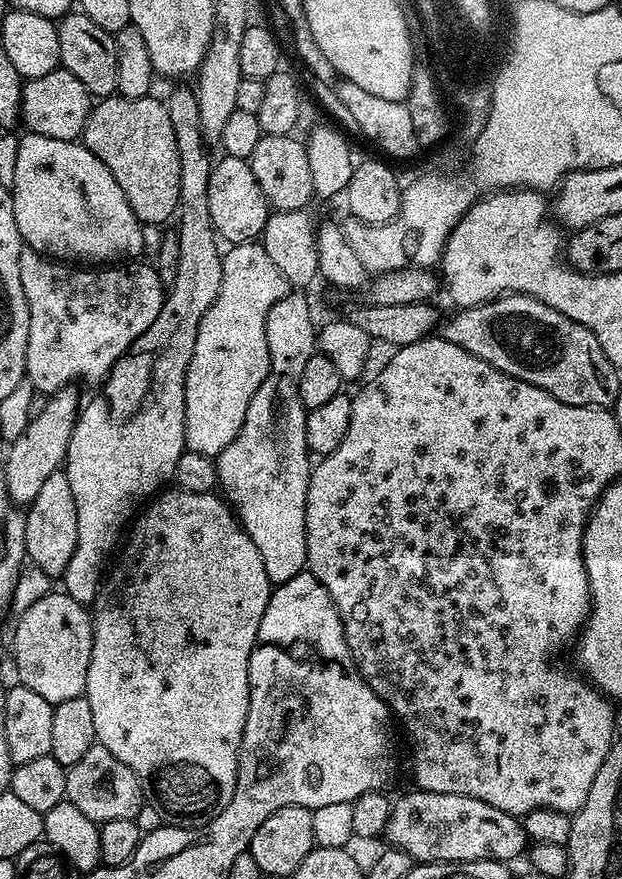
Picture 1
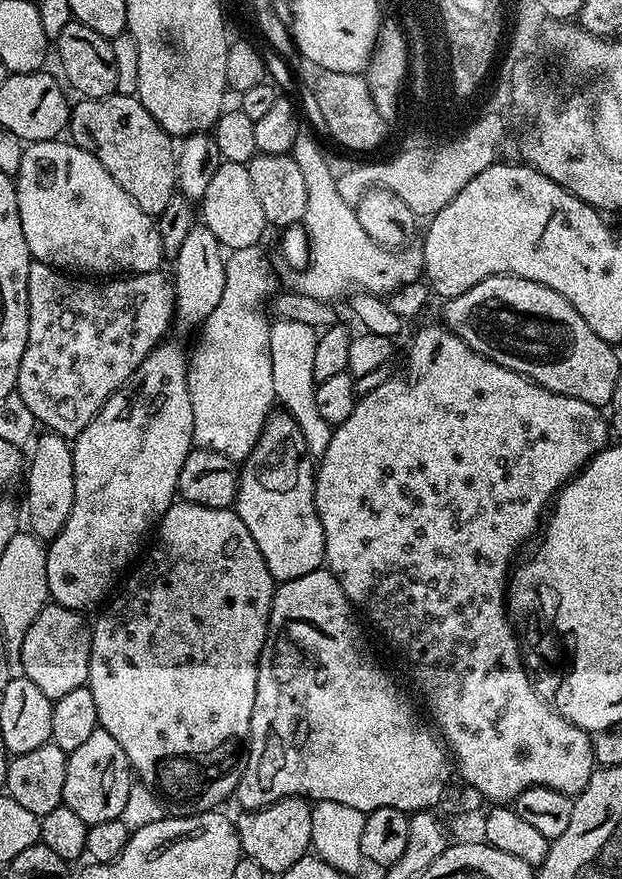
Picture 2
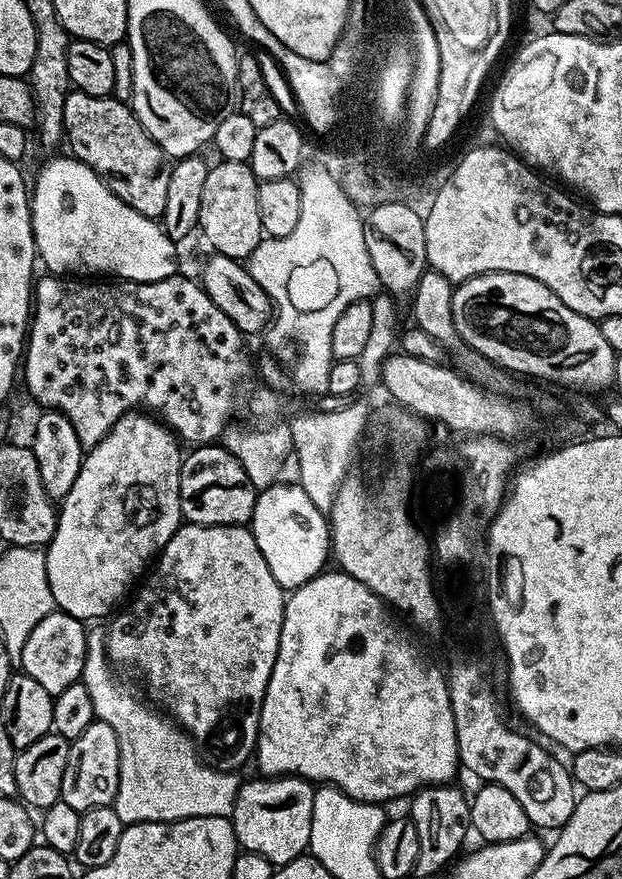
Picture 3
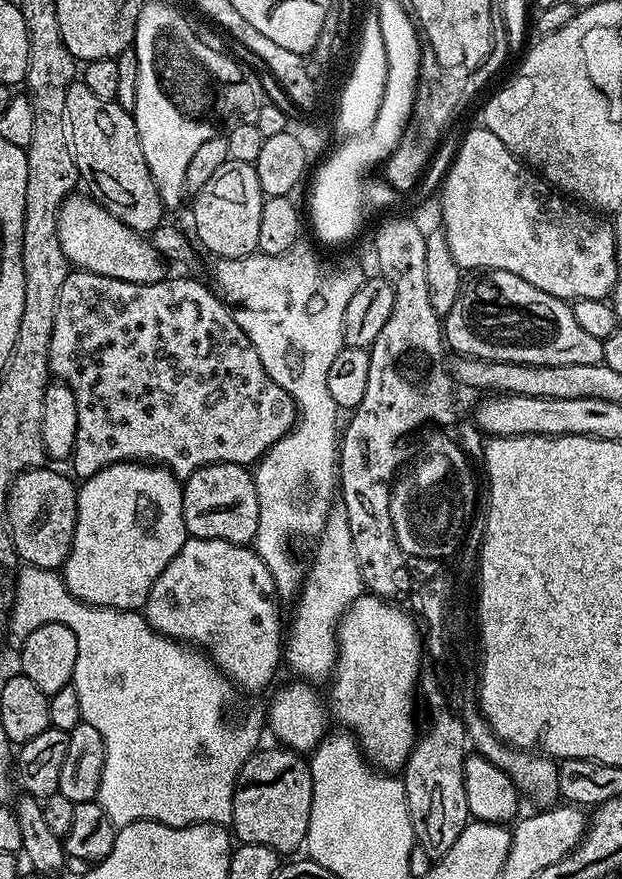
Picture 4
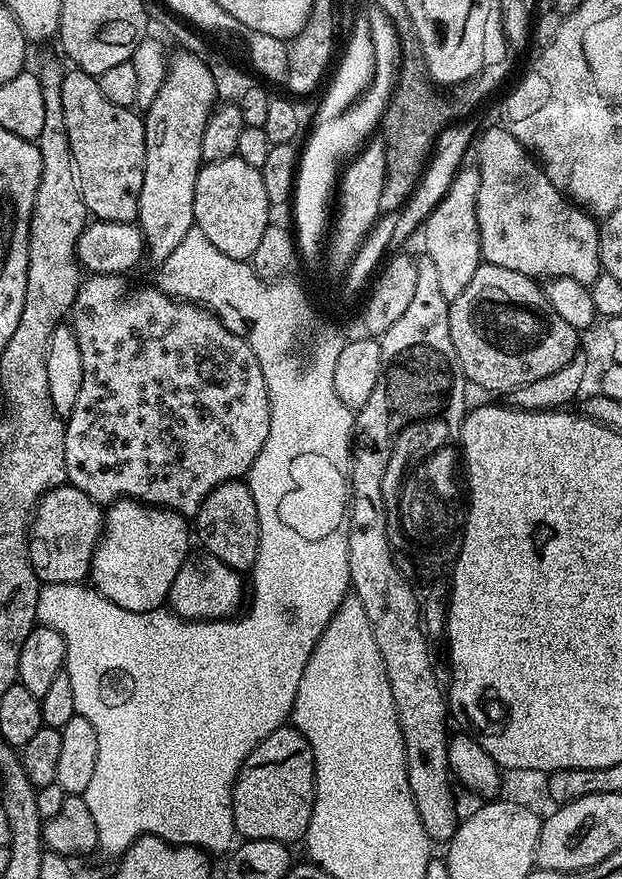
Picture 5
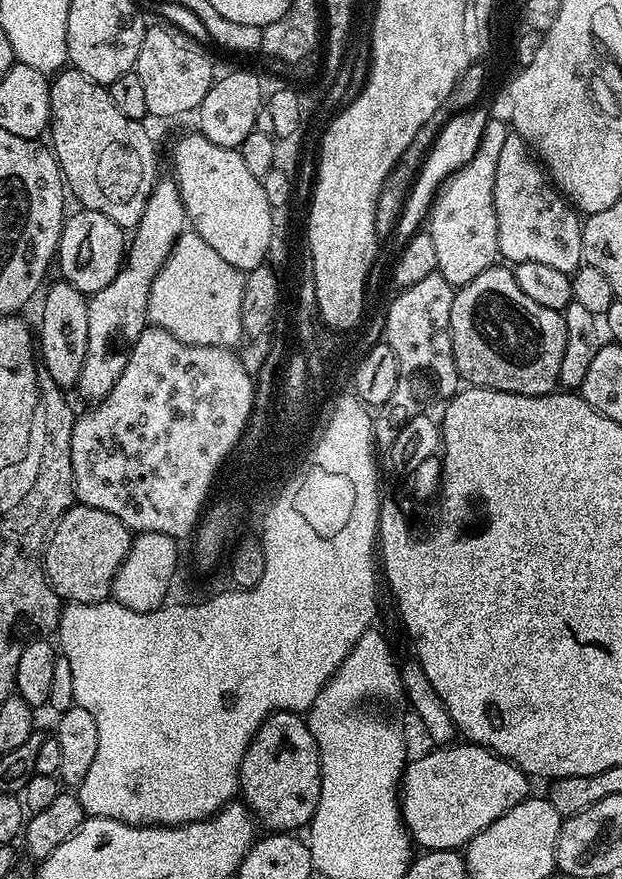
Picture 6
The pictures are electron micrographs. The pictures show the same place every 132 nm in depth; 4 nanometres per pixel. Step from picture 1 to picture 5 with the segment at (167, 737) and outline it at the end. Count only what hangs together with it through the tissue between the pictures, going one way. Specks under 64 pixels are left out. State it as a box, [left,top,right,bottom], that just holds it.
[167,554,245,620]

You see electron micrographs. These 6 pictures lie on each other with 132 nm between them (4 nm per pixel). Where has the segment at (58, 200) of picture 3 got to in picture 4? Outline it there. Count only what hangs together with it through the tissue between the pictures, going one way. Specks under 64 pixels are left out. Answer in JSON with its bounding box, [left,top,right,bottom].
[58,194,166,284]

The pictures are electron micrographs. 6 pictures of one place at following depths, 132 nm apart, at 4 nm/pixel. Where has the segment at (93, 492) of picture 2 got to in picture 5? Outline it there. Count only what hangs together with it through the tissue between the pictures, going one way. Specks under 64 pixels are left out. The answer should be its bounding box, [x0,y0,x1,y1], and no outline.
[91,500,190,612]

